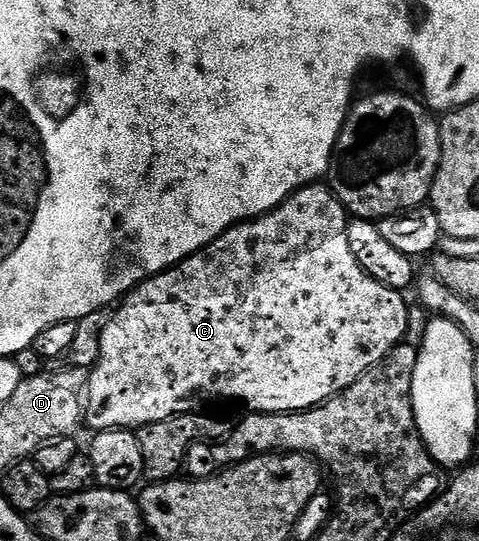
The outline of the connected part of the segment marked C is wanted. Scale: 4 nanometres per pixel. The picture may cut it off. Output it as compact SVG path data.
M320 182L309 184L281 202L274 211L257 216L254 220L235 224L226 229L217 240L210 242L193 256L186 257L181 264L176 264L157 276L151 276L149 280L144 280L133 288L113 311L110 322L106 322L100 339L100 357L95 368L88 372L86 424L92 427L91 431L108 432L112 428L138 430L171 416L182 416L193 411L194 404L188 399L199 392L241 400L242 403L249 404L252 412L307 412L309 408L324 403L331 396L345 392L358 377L366 374L366 370L370 370L382 358L386 358L389 350L407 337L410 307L409 301L404 301L405 297L401 293L382 286L382 282L374 282L374 278L370 278L366 270L358 266L354 254L350 254L350 242L346 238L349 219L349 213L331 188Z

